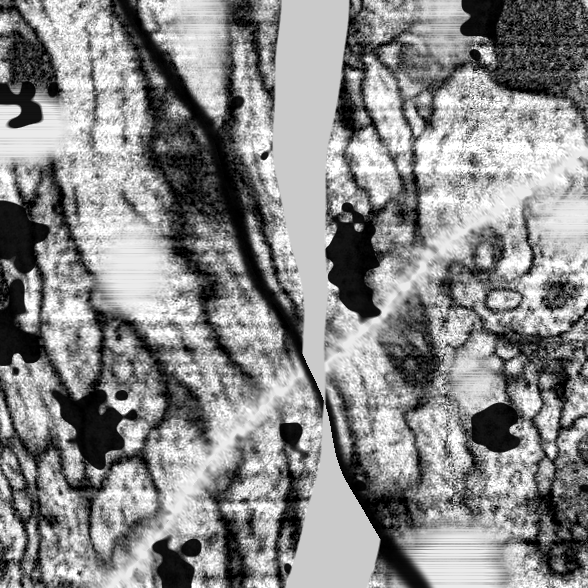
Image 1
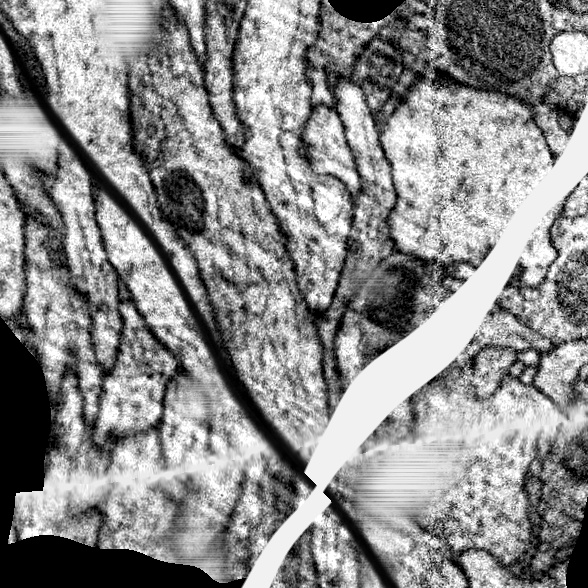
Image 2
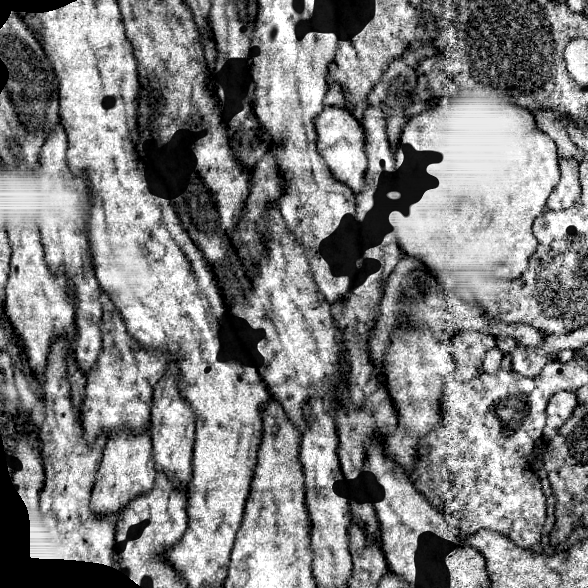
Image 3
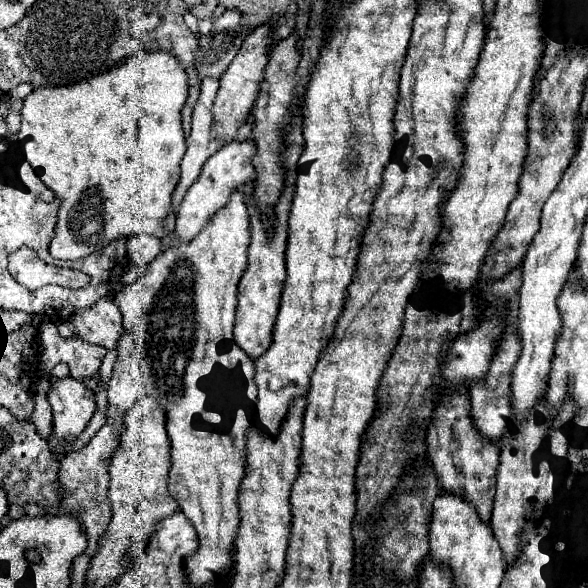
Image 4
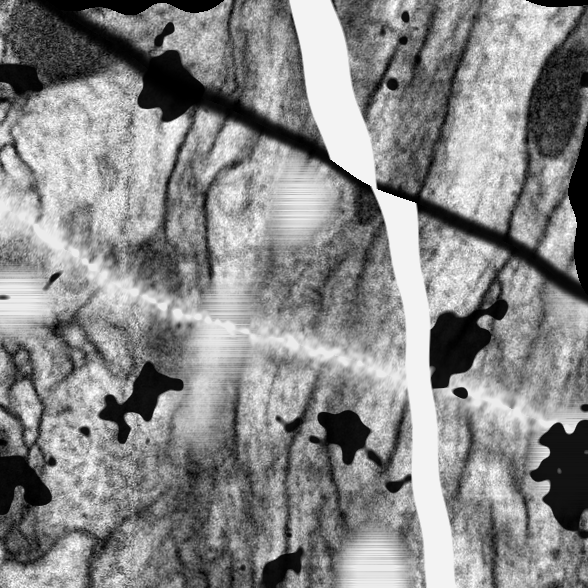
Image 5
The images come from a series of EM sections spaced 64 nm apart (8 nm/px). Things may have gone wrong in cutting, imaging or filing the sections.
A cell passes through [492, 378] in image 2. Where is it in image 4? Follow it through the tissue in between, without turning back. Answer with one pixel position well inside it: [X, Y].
[103, 326]

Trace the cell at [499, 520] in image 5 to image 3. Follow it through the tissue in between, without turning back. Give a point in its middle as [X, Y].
[126, 470]

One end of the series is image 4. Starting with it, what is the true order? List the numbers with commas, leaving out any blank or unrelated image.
4, 1, 5, 2, 3

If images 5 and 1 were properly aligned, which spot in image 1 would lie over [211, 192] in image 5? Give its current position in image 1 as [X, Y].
[370, 203]

